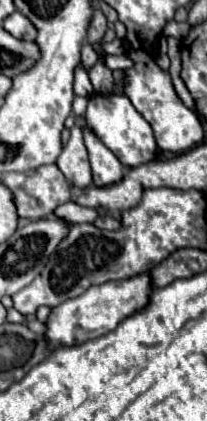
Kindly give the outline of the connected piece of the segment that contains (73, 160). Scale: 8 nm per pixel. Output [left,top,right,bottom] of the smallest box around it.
[57,125,93,189]

